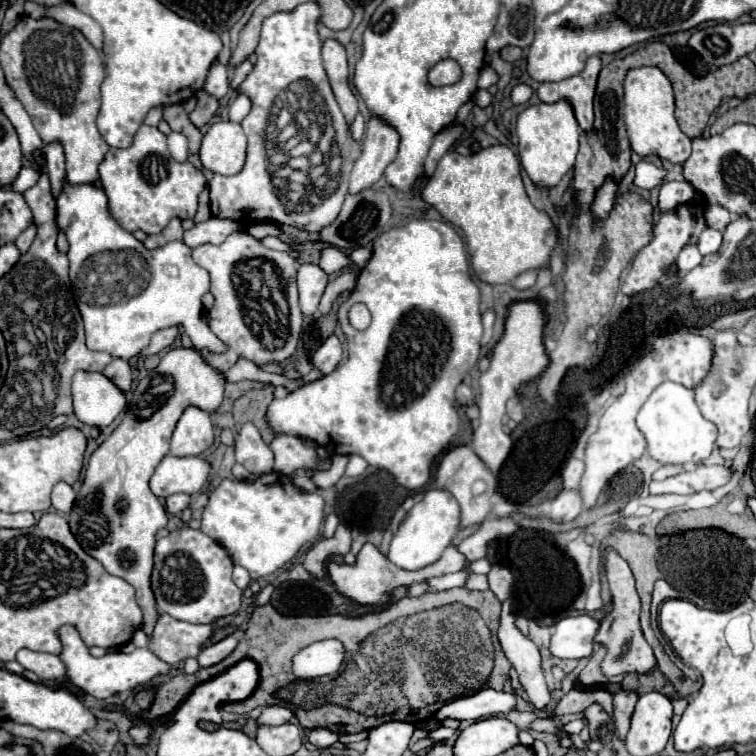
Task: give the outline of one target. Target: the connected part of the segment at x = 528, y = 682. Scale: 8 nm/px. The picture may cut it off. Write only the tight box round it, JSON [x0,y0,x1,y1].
[497,600,551,710]

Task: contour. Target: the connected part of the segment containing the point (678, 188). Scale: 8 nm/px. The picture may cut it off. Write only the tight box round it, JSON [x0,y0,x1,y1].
[659,180,699,212]

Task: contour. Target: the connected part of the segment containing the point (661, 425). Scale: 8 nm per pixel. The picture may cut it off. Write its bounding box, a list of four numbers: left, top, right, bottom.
[637,382,717,464]

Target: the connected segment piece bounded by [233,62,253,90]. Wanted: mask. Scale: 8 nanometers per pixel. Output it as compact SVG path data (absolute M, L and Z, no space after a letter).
M243 62L241 66L235 68L235 72L233 72L233 90L239 88L239 84L241 84L241 82L245 80L245 76L251 72L251 68L253 68L251 62Z

